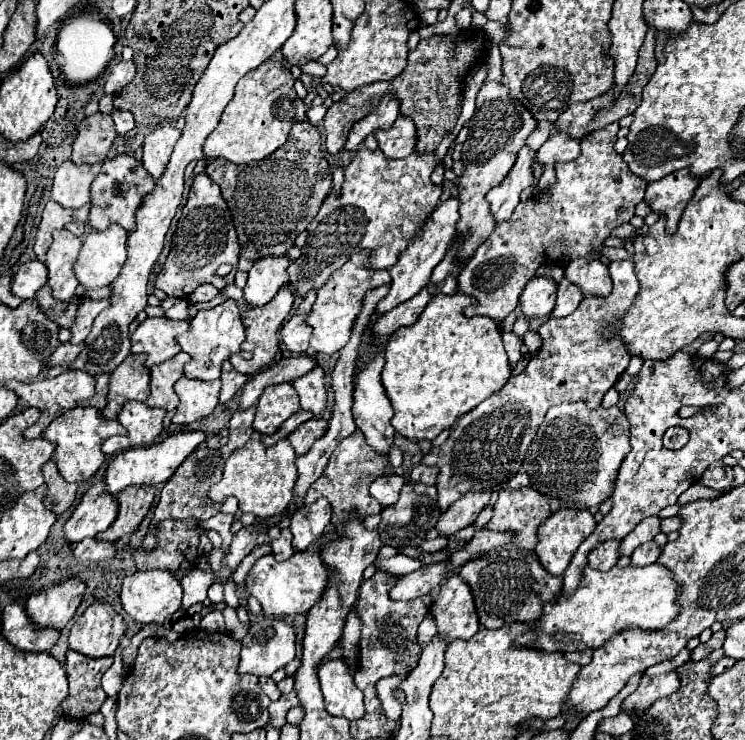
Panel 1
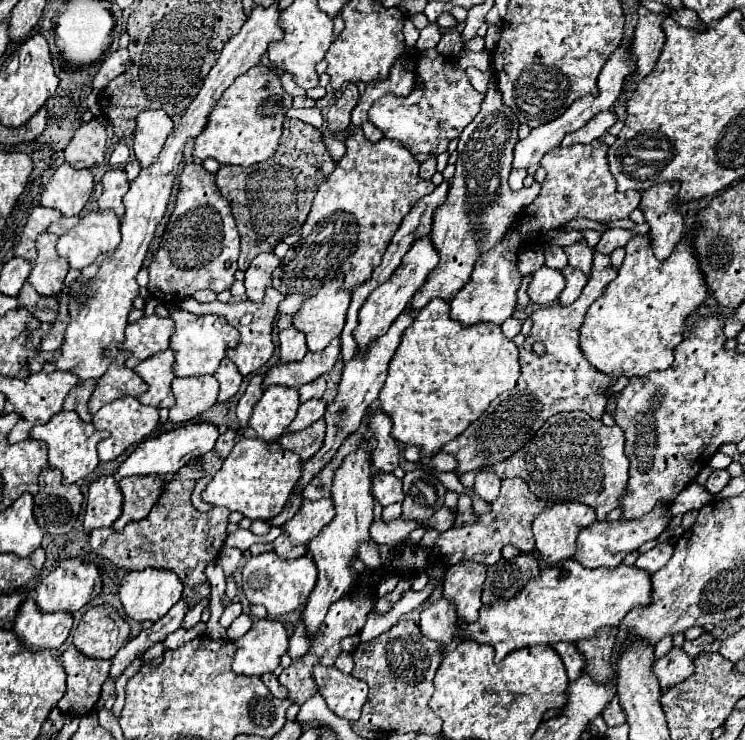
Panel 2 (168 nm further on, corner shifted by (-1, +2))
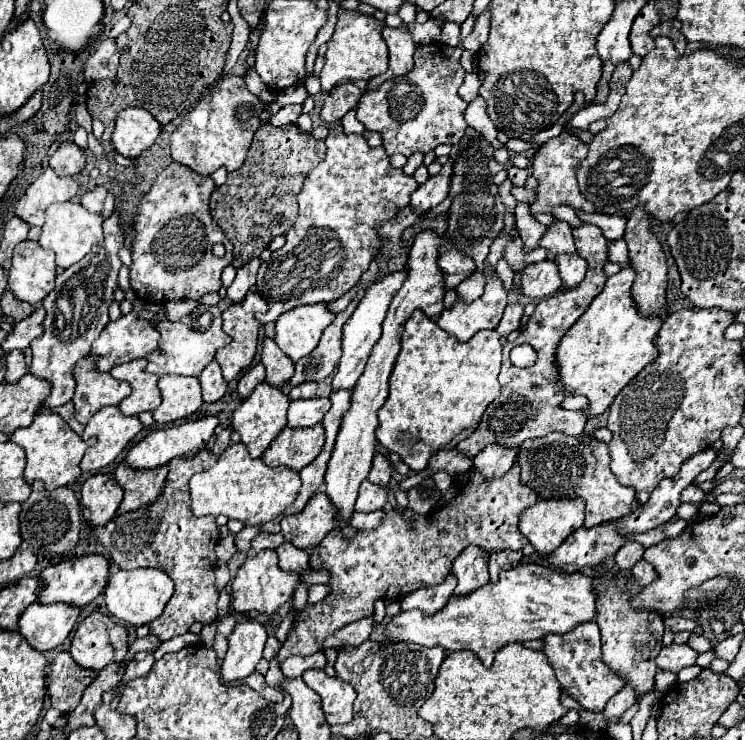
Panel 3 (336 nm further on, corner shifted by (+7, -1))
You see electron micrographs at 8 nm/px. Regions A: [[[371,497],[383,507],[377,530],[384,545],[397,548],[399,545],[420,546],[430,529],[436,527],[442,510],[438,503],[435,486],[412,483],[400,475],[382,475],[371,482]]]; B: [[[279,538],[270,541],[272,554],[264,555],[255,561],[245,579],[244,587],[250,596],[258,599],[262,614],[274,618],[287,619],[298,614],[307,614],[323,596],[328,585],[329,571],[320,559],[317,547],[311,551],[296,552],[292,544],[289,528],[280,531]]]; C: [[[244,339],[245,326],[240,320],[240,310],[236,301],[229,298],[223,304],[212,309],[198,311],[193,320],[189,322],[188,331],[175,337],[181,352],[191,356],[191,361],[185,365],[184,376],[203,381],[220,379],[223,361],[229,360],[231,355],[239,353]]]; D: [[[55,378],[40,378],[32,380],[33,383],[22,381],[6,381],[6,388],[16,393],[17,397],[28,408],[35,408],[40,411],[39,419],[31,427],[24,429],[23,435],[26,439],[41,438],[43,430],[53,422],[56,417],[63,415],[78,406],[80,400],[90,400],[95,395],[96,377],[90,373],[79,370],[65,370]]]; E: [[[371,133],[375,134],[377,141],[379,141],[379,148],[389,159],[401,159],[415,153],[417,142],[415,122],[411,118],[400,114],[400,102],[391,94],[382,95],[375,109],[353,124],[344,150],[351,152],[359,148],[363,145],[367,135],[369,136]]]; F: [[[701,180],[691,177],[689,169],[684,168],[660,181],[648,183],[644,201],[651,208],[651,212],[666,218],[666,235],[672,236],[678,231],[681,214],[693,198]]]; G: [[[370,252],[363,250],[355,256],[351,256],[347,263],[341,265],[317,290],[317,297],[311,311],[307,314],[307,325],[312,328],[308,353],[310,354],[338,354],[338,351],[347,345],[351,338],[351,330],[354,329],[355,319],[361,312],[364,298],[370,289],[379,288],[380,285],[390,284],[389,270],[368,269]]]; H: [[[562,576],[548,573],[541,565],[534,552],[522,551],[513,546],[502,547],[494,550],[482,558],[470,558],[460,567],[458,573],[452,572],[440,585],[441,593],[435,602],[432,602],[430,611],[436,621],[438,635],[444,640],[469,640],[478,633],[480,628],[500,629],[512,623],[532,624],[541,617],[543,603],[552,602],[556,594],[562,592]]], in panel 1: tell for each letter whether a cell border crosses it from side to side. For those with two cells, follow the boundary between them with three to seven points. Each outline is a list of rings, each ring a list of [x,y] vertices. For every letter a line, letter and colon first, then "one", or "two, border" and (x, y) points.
A: two, border (405, 479), (397, 500), (391, 506), (383, 508)
B: two, border (296, 552), (284, 560), (276, 559), (272, 553)
C: one
D: one
E: two, border (399, 113), (388, 128), (379, 128), (373, 133)
F: one
G: one
H: two, border (458, 573), (470, 588), (477, 618), (481, 626)

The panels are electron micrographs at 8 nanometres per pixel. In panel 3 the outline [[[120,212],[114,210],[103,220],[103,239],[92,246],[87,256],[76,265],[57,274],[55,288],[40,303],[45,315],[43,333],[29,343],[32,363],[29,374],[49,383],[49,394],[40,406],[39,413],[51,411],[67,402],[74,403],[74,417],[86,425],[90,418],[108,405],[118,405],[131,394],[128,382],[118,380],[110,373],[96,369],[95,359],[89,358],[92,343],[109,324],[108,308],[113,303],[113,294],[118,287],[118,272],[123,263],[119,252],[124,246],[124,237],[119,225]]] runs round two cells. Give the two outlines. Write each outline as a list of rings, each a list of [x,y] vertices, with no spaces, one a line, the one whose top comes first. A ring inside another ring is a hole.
[[[114,210],[110,217],[103,220],[101,242],[92,246],[87,256],[76,265],[57,274],[54,290],[40,303],[45,311],[43,333],[29,343],[32,351],[29,374],[48,382],[50,390],[40,406],[39,413],[51,411],[72,401],[76,388],[73,367],[79,360],[89,358],[92,343],[109,324],[108,308],[114,301],[113,294],[119,285],[118,272],[123,266],[118,257],[118,251],[124,246],[119,213],[118,210]]]
[[[93,358],[76,362],[72,373],[76,388],[71,402],[74,403],[74,417],[80,424],[88,424],[98,410],[108,405],[118,405],[131,394],[128,382],[118,380],[110,373],[100,372]]]

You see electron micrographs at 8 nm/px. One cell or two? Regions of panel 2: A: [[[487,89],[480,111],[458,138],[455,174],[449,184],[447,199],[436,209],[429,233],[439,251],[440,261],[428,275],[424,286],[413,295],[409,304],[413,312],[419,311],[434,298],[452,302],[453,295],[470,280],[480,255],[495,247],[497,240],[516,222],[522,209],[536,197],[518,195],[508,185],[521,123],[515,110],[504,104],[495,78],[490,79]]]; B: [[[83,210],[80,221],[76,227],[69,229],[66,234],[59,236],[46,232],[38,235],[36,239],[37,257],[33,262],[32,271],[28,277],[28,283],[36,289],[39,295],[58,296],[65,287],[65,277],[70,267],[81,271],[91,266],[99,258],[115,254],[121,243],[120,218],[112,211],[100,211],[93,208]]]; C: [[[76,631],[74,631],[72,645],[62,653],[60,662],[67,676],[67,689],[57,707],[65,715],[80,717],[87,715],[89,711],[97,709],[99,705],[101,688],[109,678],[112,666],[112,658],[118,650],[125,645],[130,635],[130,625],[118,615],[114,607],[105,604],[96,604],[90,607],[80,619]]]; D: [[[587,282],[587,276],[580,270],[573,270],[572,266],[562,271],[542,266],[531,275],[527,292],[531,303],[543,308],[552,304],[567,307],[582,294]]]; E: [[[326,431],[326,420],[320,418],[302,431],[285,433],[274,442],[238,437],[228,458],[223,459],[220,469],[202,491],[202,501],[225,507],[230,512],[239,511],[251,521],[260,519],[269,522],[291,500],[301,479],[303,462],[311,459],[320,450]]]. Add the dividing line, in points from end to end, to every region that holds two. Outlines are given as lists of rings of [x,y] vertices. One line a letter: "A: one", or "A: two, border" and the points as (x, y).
A: one
B: two, border (59, 236), (55, 249), (67, 261), (69, 267)
C: two, border (72, 644), (83, 654), (111, 660)
D: two, border (561, 271), (565, 284), (556, 300), (557, 303)
E: two, border (279, 440), (278, 442), (284, 448), (296, 452), (303, 461)

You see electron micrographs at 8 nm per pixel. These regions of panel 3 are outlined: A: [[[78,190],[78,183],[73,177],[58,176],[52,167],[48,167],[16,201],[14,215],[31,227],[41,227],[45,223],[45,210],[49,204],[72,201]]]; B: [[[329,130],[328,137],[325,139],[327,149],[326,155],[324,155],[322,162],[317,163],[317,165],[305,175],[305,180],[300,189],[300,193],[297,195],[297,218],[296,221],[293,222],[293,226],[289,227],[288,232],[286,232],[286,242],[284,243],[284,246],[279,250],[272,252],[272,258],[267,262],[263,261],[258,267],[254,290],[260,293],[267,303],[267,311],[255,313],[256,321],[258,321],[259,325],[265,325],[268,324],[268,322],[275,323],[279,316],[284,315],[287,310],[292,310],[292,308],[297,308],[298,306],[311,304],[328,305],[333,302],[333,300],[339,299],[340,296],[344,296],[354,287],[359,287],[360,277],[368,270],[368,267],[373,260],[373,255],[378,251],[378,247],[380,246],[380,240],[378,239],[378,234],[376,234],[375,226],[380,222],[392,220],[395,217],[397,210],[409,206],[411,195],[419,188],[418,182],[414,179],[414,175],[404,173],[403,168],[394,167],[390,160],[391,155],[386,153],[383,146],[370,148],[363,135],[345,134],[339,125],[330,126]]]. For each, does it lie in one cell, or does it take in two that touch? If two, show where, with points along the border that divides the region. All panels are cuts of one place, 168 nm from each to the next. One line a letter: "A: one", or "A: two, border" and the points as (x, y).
A: one
B: one

